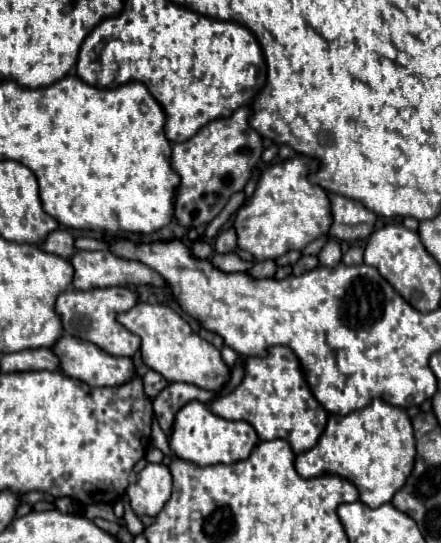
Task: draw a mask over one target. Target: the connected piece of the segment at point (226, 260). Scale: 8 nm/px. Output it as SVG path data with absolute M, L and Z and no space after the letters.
M214 253L212 263L222 271L249 271L254 265L254 262L242 261L236 253L228 253L228 255Z

